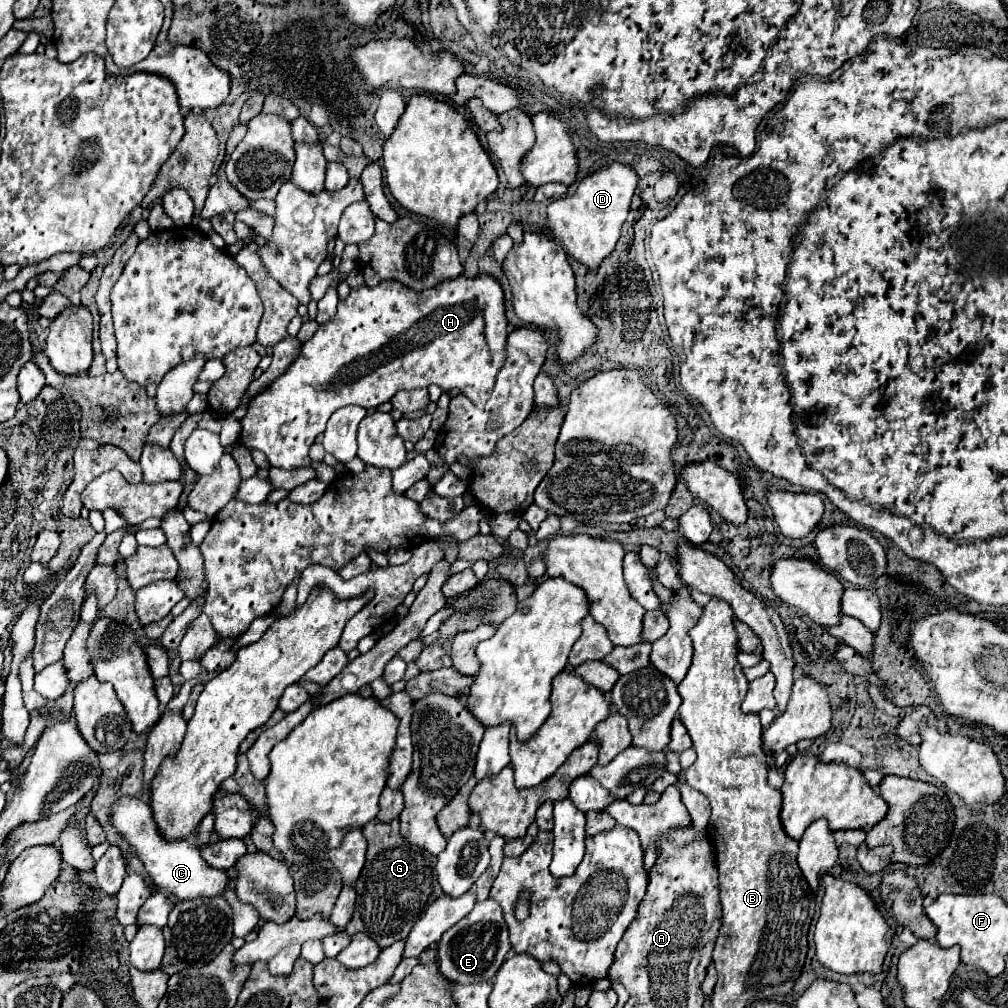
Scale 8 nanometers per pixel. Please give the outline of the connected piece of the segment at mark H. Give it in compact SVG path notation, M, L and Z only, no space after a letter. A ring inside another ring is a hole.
M459 275L457 279L445 279L437 283L437 287L425 291L413 291L397 281L381 281L375 287L361 285L351 289L351 293L339 301L335 317L319 325L317 333L301 345L301 353L289 369L251 399L249 411L241 419L241 443L247 449L263 451L271 467L295 469L309 465L319 471L321 481L331 483L335 479L335 469L311 461L309 447L315 437L325 431L325 423L337 409L345 405L359 405L363 409L377 407L401 389L411 391L429 385L439 385L443 391L459 389L477 407L483 407L491 397L495 377L505 363L507 325L505 295L493 275ZM487 327L497 329L497 363L493 363L493 353L487 343Z

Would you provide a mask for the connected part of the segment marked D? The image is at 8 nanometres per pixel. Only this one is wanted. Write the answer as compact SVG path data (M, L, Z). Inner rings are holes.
M611 163L609 167L585 177L573 197L561 197L547 207L547 229L551 231L555 243L559 243L567 255L581 261L589 269L597 269L599 263L615 249L635 187L637 173L621 163Z

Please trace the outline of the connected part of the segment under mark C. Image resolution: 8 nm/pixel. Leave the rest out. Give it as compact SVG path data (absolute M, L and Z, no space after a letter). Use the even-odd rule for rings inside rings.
M121 797L113 805L113 825L117 831L123 833L123 837L131 843L137 857L143 861L149 877L159 889L169 891L179 901L185 899L203 899L203 897L219 897L225 893L225 889L231 885L231 879L225 871L213 869L203 857L197 845L191 845L187 839L167 841L153 819L153 811L147 803L143 803L137 797Z

